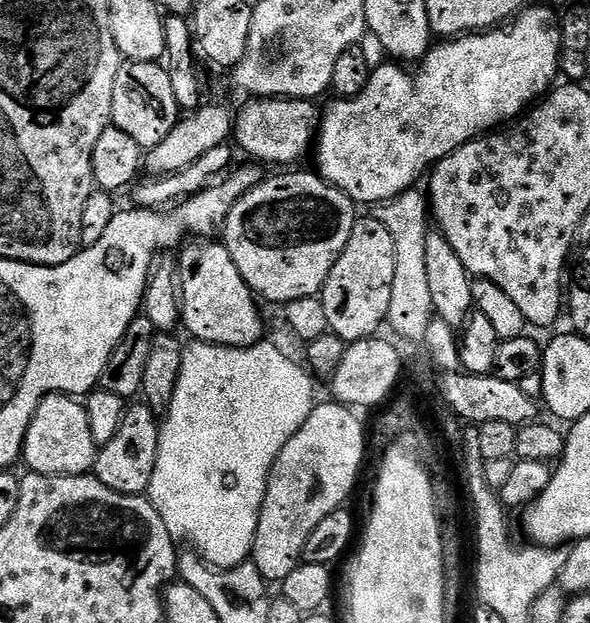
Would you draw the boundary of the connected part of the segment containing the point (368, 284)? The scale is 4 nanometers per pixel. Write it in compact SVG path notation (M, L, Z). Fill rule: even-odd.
M373 216L357 217L350 240L318 295L326 308L329 331L349 344L373 337L388 320L394 270L394 241L389 229Z

